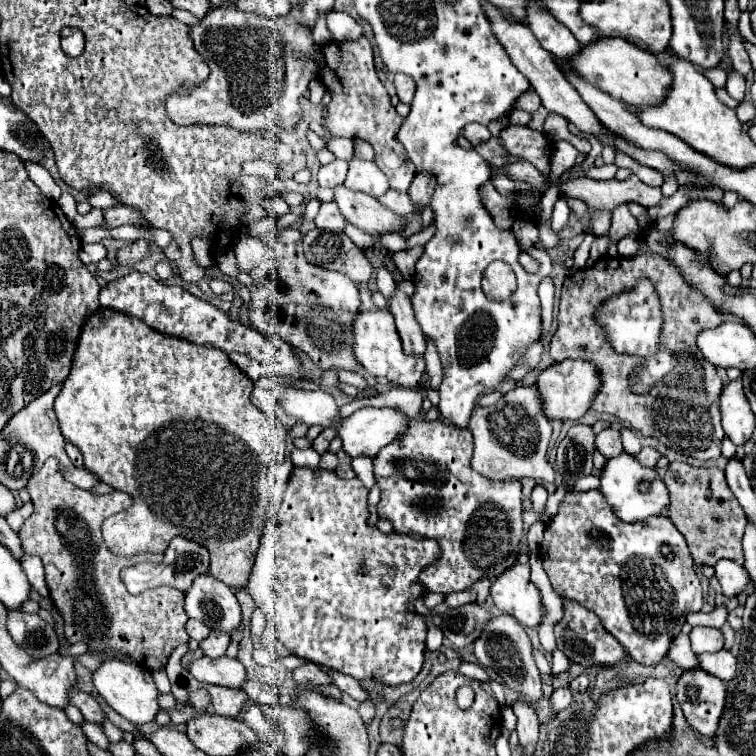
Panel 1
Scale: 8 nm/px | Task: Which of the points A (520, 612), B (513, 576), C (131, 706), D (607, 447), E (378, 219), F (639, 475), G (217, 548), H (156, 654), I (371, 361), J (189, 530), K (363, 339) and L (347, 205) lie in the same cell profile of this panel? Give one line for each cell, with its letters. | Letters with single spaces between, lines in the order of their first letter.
A B
C
D
E L
F
G J
H
I K

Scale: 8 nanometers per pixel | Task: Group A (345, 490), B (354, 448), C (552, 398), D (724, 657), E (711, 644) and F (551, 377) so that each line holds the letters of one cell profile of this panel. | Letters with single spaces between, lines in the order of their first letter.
A
B
C F
D
E

